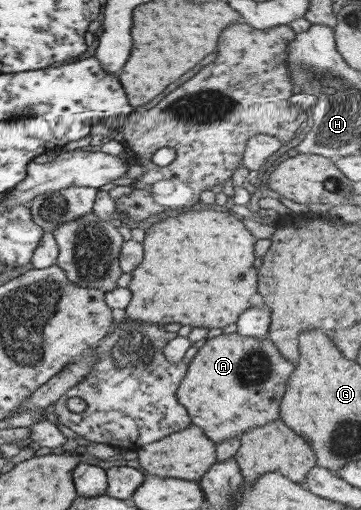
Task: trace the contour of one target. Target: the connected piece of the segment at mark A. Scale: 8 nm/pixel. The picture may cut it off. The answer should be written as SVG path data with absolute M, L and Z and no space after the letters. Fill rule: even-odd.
M237 332L206 338L198 345L195 356L187 364L185 376L181 378L175 397L181 404L193 425L198 426L203 434L215 445L229 438L238 438L241 432L263 426L279 418L281 396L285 392L287 376L293 373L295 366L279 355L275 346L265 338L247 338Z

